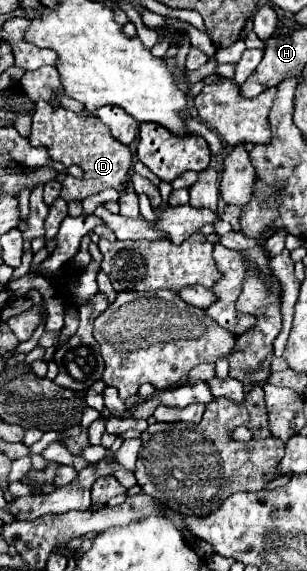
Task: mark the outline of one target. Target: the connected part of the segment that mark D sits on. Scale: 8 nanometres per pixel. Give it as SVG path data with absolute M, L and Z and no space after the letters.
M39 99L33 113L33 127L29 135L29 143L33 147L45 147L51 161L61 163L63 167L77 165L83 171L81 179L65 177L61 197L65 201L79 199L83 201L89 195L101 193L103 189L123 191L129 187L129 169L131 169L131 151L127 145L119 143L107 131L107 125L101 123L99 117L81 117L67 109L53 109L47 101Z

